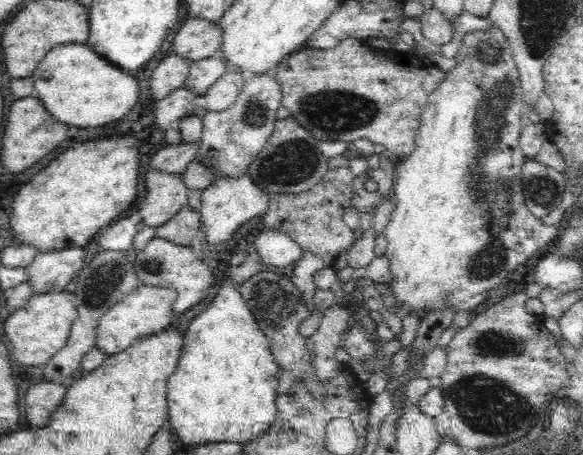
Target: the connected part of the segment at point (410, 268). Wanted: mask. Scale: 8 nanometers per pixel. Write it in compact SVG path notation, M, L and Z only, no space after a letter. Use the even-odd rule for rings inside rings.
M497 23L491 24L486 31L472 31L464 34L460 47L453 57L456 64L448 70L445 76L436 84L427 97L426 104L420 112L420 123L418 131L414 138L415 146L409 155L398 160L397 178L393 186L392 197L395 201L395 209L393 217L389 225L385 228L384 234L389 242L386 256L391 262L390 268L395 280L390 286L394 292L398 305L403 311L412 314L413 309L427 305L431 312L442 309L443 307L455 307L457 312L473 308L481 304L485 298L489 296L491 289L496 288L507 278L507 272L511 272L513 268L517 268L519 264L523 264L527 258L531 258L539 248L546 249L546 245L557 236L560 231L557 228L545 227L541 220L535 218L527 209L524 191L522 190L521 176L523 176L523 164L527 161L523 156L518 140L522 132L521 114L525 112L522 103L522 90L520 85L520 74L517 63L513 58L513 49L511 43L507 39L507 35L503 33L501 27Z

